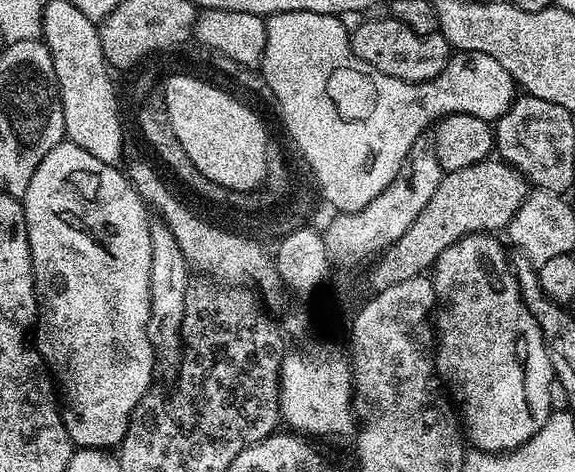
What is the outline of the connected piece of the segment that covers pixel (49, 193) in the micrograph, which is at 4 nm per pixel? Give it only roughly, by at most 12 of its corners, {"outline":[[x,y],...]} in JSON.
{"outline":[[63,139],[24,197],[32,340],[75,449],[156,369],[152,216]]}

